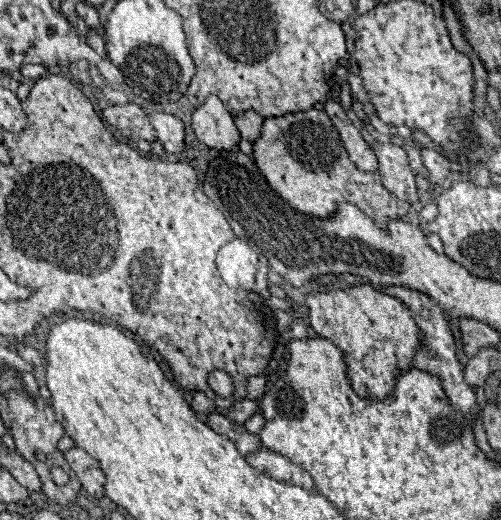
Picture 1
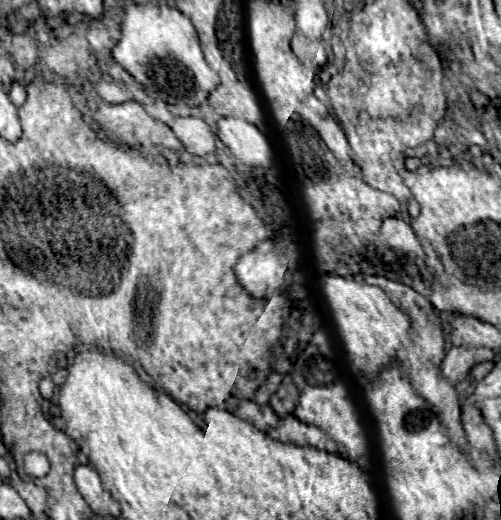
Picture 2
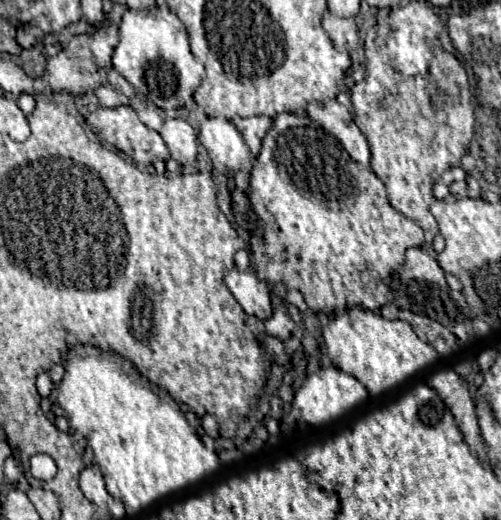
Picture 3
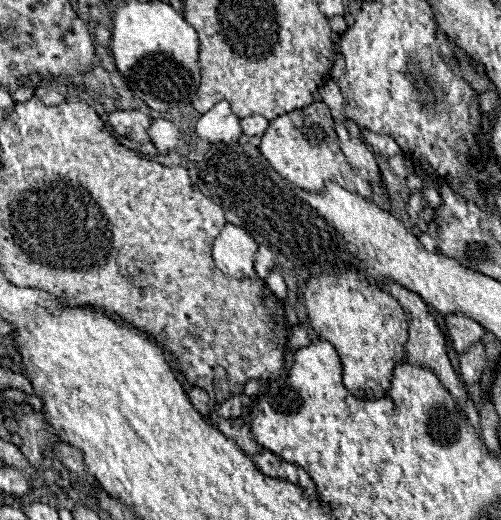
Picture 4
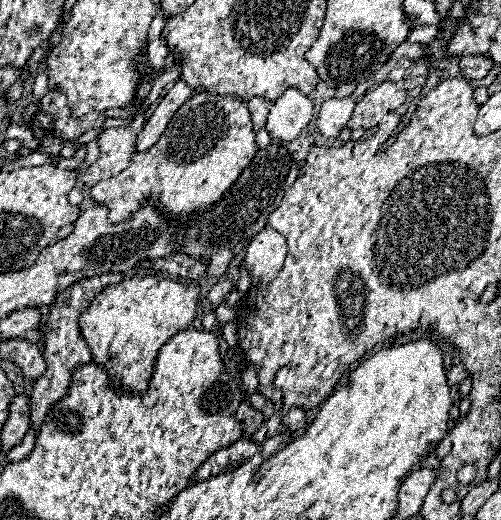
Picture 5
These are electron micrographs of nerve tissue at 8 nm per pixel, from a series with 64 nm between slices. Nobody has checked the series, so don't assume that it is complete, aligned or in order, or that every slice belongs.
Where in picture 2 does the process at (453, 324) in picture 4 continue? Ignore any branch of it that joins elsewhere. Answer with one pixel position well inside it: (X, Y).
(468, 332)

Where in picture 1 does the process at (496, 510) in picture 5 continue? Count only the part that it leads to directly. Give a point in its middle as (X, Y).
(6, 487)

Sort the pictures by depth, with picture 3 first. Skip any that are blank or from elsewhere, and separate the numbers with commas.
3, 2, 5, 1, 4

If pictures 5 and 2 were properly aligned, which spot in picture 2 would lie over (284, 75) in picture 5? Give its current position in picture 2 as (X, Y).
(242, 101)

